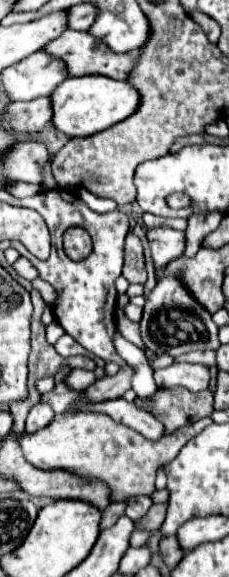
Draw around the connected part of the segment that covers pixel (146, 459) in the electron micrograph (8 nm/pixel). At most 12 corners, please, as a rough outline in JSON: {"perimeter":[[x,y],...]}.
{"perimeter":[[100,413],[16,435],[36,469],[102,479],[112,501],[154,491],[156,471],[213,421],[158,441]]}

